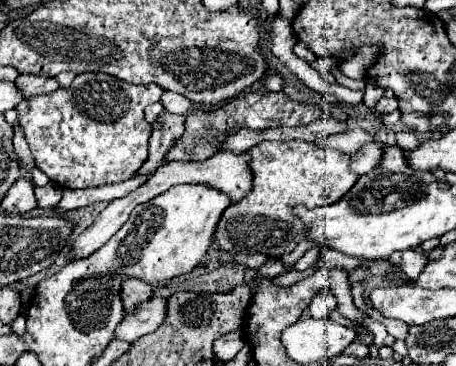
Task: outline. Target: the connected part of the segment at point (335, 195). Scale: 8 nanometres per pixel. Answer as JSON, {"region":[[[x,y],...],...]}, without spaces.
{"region":[[[263,141],[261,145],[255,145],[247,151],[249,157],[249,169],[253,175],[253,189],[249,191],[247,197],[241,201],[229,205],[215,229],[213,241],[217,247],[225,253],[263,253],[267,257],[281,257],[283,253],[291,253],[297,243],[301,241],[301,233],[305,233],[305,225],[301,223],[299,217],[291,213],[295,205],[305,205],[305,207],[319,207],[327,203],[339,201],[357,181],[355,173],[349,173],[349,155],[339,153],[335,149],[319,149],[313,143],[305,141]]]}

